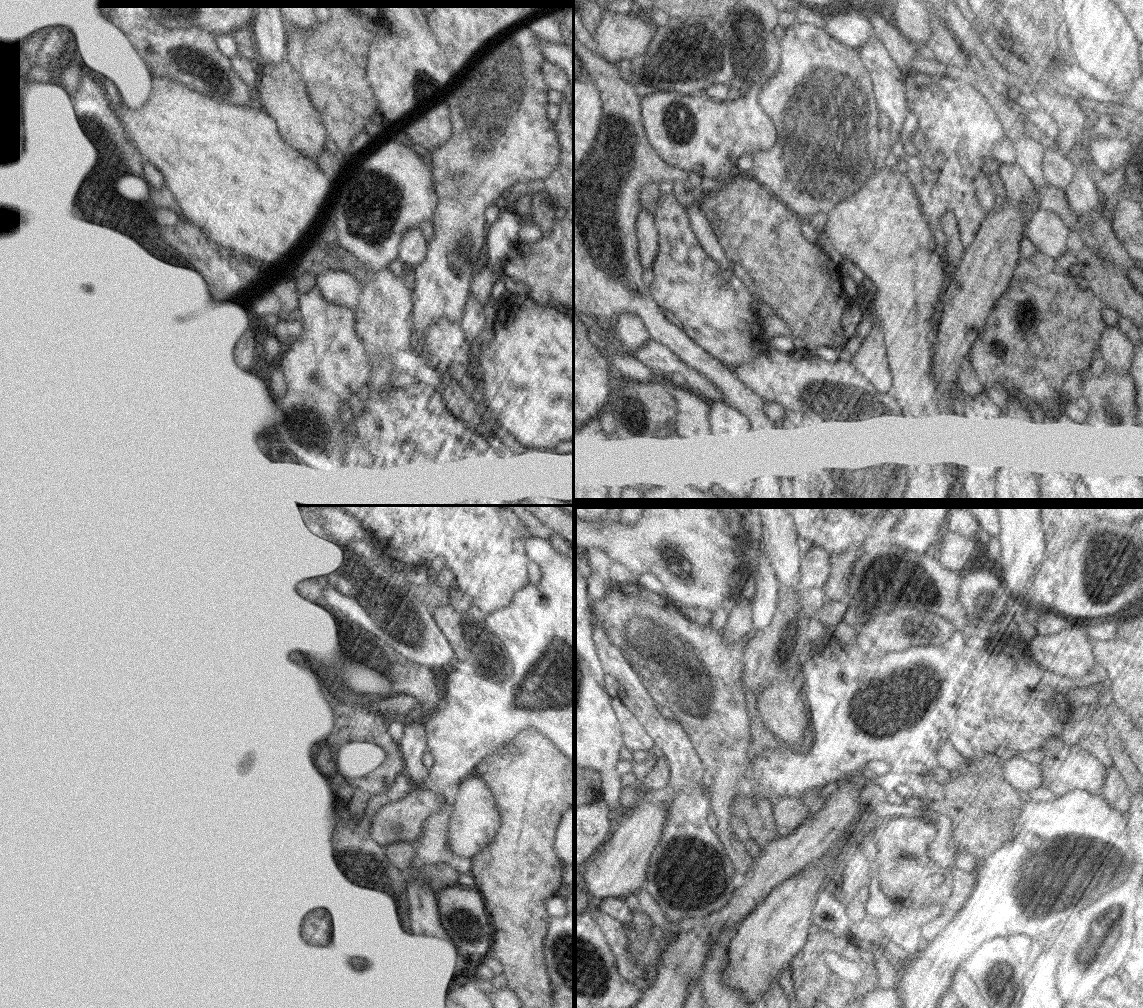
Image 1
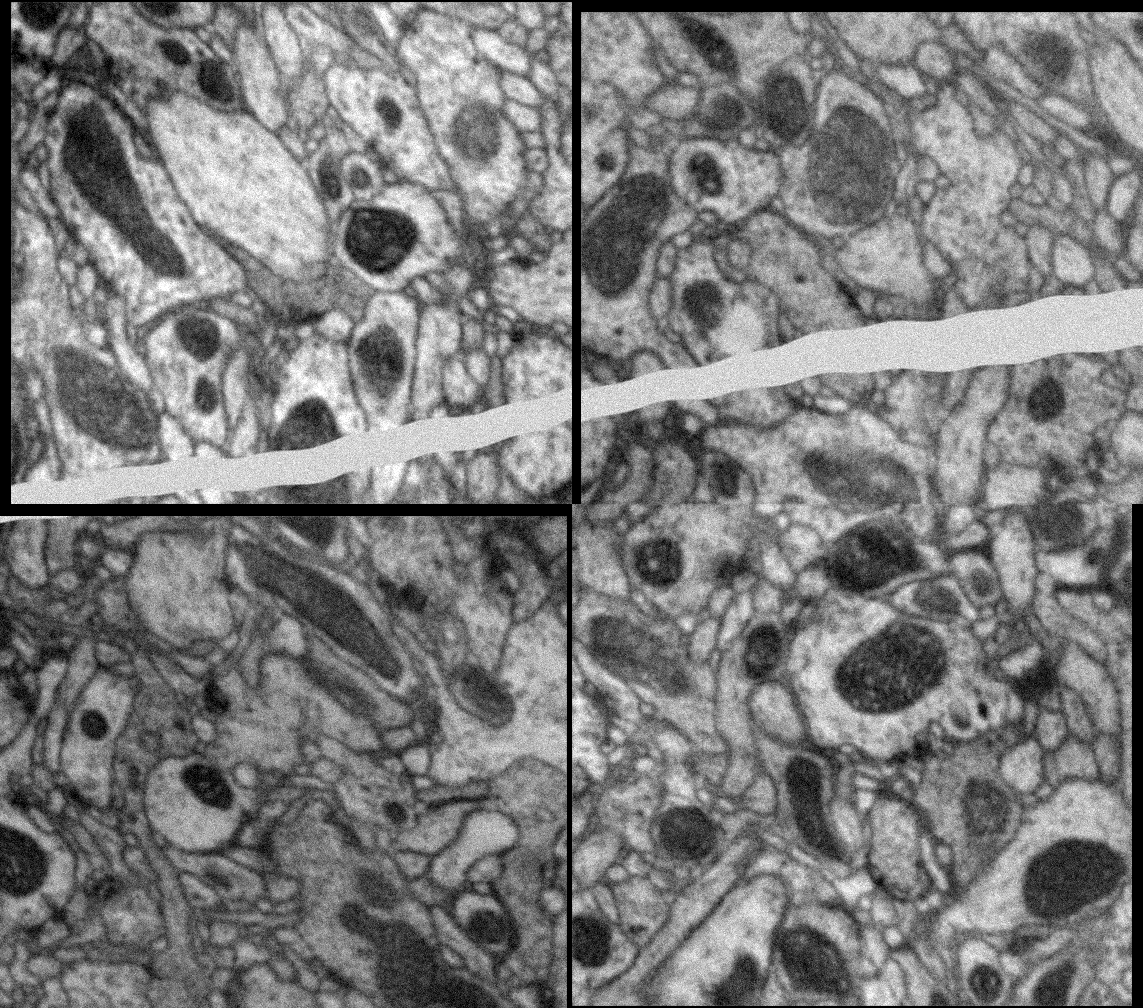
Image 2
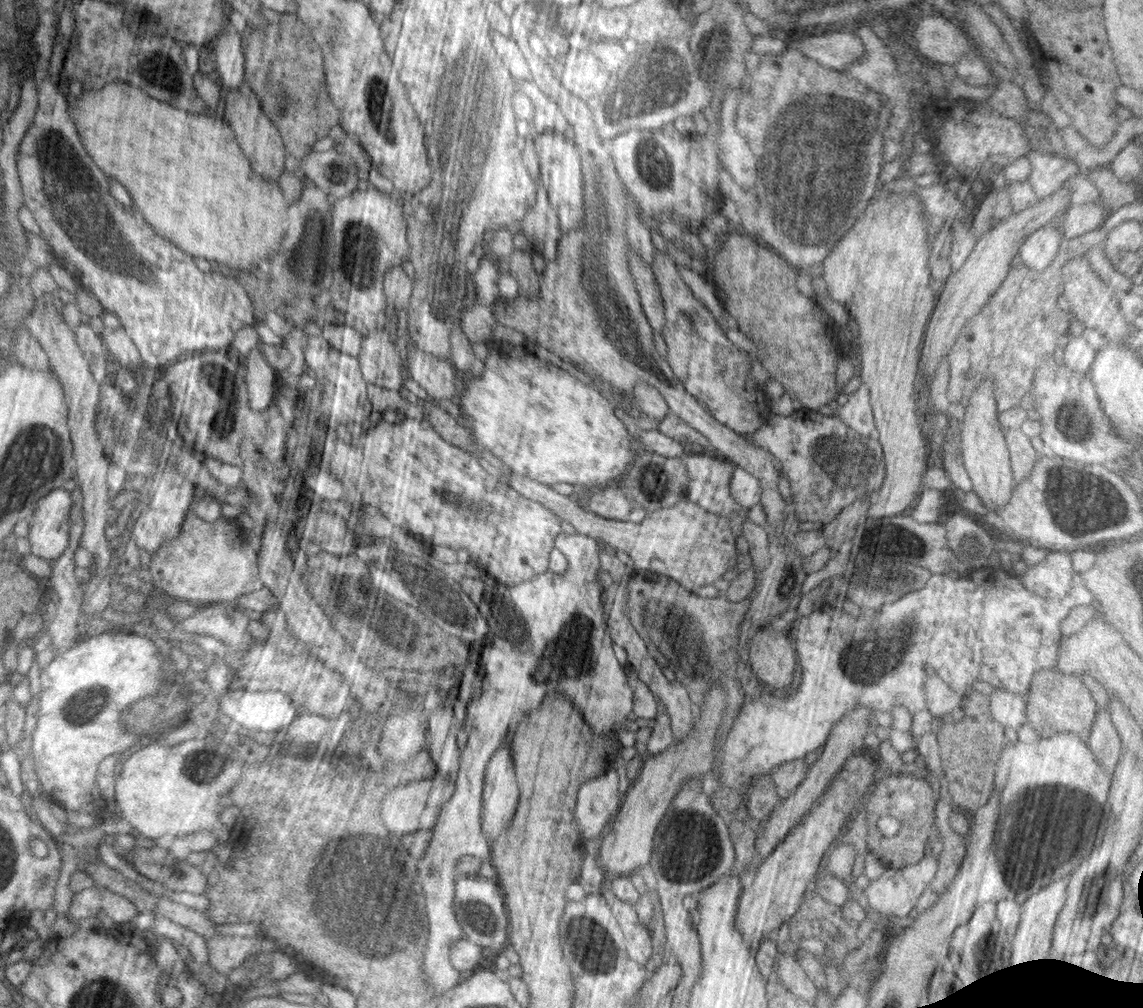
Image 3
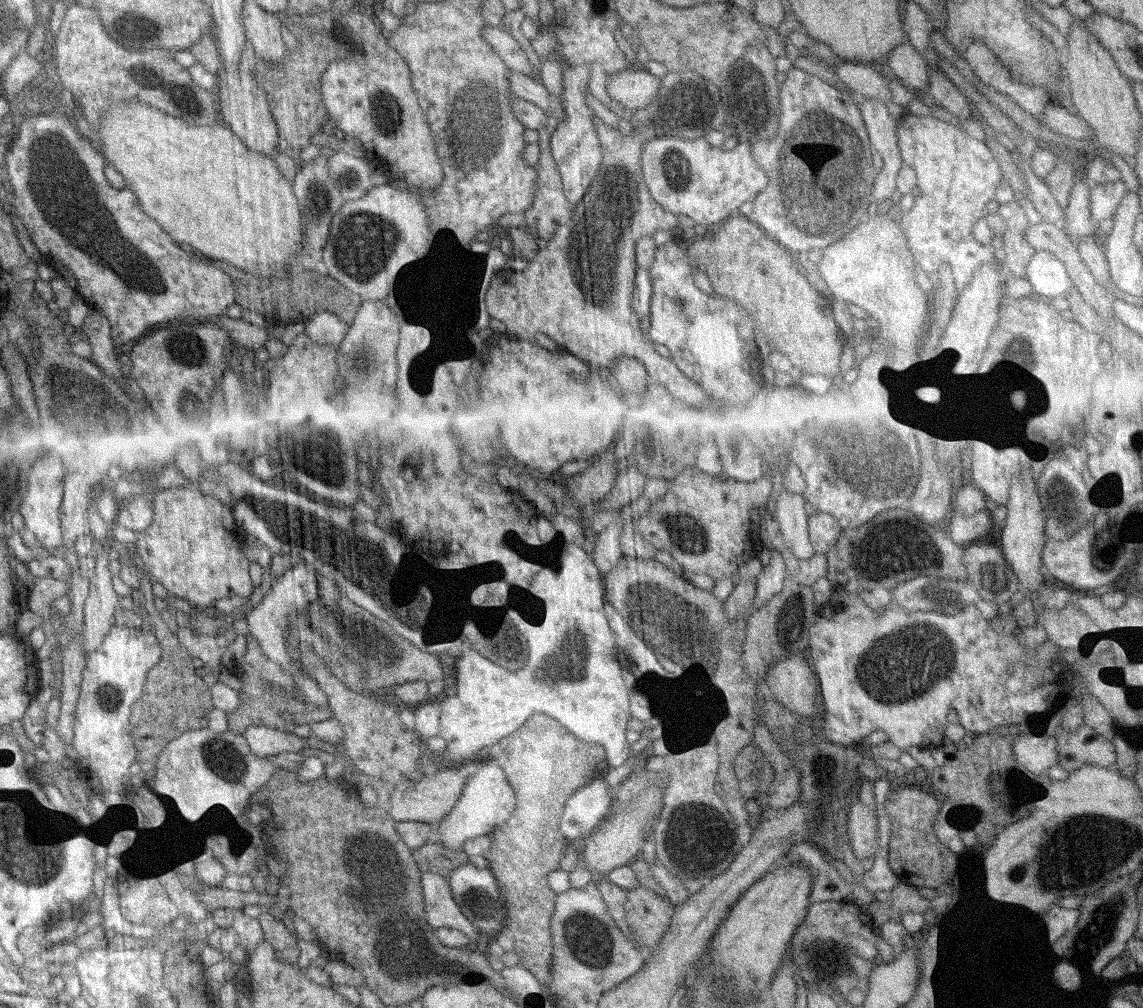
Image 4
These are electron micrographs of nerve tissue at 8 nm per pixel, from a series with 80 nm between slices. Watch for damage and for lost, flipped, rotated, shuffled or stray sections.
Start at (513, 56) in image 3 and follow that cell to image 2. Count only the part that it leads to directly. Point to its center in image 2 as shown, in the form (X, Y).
(511, 58)

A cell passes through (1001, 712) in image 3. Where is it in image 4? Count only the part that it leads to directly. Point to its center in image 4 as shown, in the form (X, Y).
(1038, 754)

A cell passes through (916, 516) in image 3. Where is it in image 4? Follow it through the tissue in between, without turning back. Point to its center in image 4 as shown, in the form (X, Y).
(964, 530)

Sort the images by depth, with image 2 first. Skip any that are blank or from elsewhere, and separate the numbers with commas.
2, 4, 1, 3

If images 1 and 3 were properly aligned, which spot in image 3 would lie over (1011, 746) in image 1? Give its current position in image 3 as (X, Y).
(1005, 683)

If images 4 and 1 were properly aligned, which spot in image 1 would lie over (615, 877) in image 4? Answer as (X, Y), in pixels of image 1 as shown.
(609, 907)

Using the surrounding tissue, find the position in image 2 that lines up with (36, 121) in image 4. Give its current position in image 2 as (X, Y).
(74, 89)

